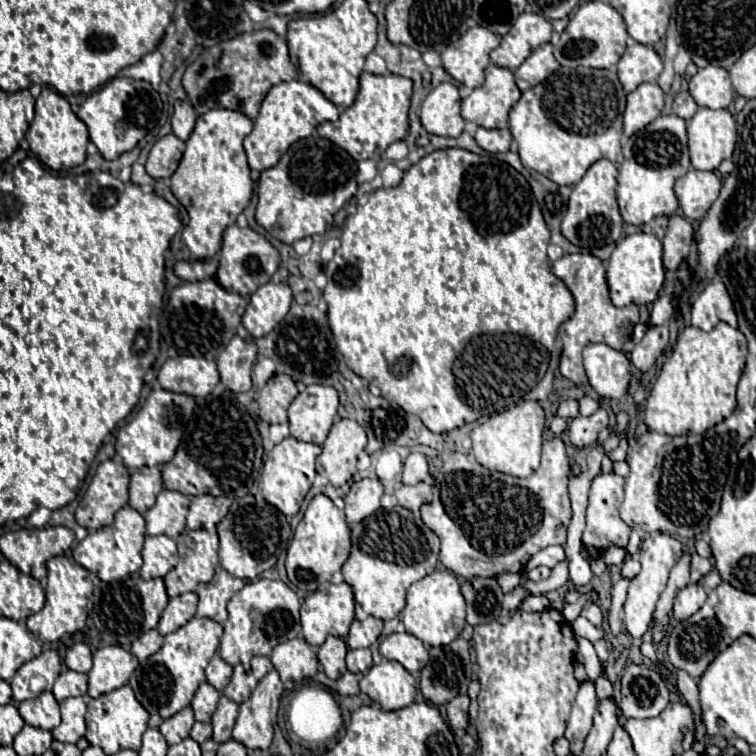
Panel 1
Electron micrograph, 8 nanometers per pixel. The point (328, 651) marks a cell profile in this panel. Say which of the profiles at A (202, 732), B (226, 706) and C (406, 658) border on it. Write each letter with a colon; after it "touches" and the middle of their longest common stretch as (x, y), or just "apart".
A: apart
B: apart
C: apart

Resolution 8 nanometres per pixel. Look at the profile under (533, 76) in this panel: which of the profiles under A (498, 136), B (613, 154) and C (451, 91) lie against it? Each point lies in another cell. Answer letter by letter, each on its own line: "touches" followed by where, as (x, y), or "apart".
A: apart
B: touches (541, 81)
C: apart

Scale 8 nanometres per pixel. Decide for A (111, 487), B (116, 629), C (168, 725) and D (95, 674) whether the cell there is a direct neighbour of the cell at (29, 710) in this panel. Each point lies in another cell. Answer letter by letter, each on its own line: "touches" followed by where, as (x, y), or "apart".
A: apart
B: apart
C: apart
D: apart

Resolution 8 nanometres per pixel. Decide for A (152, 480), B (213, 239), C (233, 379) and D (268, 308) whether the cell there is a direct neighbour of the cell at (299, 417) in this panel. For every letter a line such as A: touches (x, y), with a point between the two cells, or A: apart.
A: apart
B: apart
C: apart
D: apart

